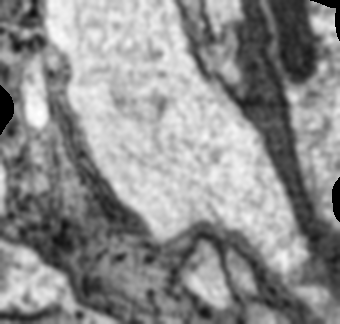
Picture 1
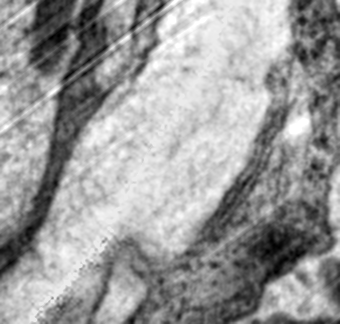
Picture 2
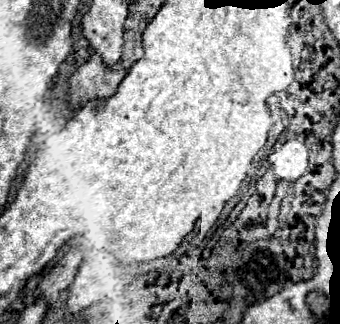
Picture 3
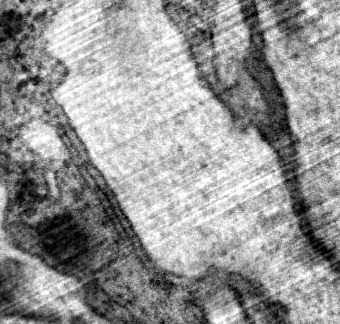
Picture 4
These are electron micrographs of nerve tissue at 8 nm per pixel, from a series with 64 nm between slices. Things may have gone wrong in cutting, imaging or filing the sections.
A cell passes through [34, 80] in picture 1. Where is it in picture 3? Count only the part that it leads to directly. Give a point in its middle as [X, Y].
[289, 162]

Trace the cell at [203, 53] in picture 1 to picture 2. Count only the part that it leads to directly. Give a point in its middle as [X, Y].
[115, 64]

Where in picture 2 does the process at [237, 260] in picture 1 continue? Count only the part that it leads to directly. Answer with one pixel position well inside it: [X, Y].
[84, 297]

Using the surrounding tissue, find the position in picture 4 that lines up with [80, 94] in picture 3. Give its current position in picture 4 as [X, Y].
[250, 100]

